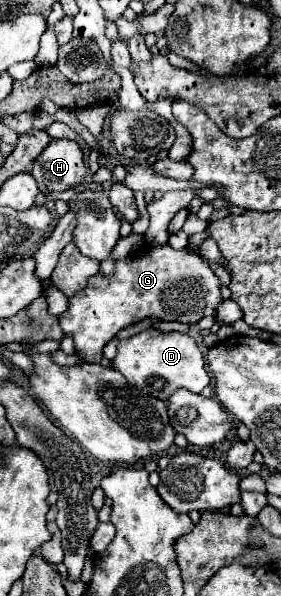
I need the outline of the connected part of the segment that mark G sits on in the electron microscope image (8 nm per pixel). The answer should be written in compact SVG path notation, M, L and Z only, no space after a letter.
M147 245L131 257L117 259L111 277L101 273L89 277L87 287L75 293L69 299L67 311L59 315L61 329L73 337L75 351L83 361L101 361L105 343L137 321L155 317L191 325L207 315L215 317L217 305L223 301L221 283L209 263L197 251L187 249L189 247L177 251L169 245Z

